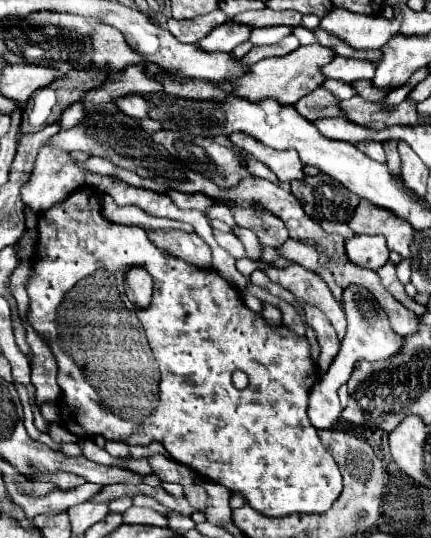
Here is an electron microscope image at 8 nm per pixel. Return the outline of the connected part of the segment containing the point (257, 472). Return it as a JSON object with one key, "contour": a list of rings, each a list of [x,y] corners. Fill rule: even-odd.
{"contour":[[[81,187],[79,191],[75,191],[67,199],[63,199],[63,203],[57,203],[55,207],[51,207],[43,215],[39,215],[37,231],[39,231],[39,241],[37,241],[37,249],[35,249],[35,257],[33,257],[33,273],[31,273],[31,279],[27,281],[27,293],[31,299],[27,319],[29,319],[31,327],[41,336],[51,339],[57,337],[57,329],[55,329],[57,313],[53,313],[53,309],[57,311],[61,303],[55,303],[55,301],[103,301],[103,303],[109,303],[107,317],[109,317],[111,325],[119,325],[119,331],[109,331],[111,351],[107,353],[107,383],[95,383],[97,373],[93,375],[93,381],[89,381],[89,375],[85,375],[87,369],[83,371],[81,367],[77,367],[75,361],[67,355],[56,356],[57,363],[59,363],[57,383],[61,387],[59,413],[61,413],[61,423],[67,427],[69,433],[73,433],[77,437],[101,435],[107,441],[125,441],[129,445],[149,445],[153,441],[157,441],[167,449],[167,453],[177,463],[191,467],[201,479],[209,479],[213,483],[225,485],[229,491],[237,491],[237,493],[245,495],[249,505],[267,517],[285,517],[291,513],[323,513],[333,505],[333,501],[339,497],[339,493],[343,489],[343,479],[341,479],[335,459],[323,447],[323,443],[317,435],[317,429],[311,425],[311,421],[307,417],[309,389],[315,383],[315,377],[313,377],[315,361],[311,361],[311,349],[309,349],[307,337],[297,335],[295,331],[291,331],[285,325],[273,327],[265,319],[261,319],[261,315],[255,315],[253,311],[249,311],[243,305],[239,291],[233,285],[229,285],[217,271],[195,267],[191,263],[185,263],[185,261],[161,251],[159,247],[155,247],[149,241],[147,233],[139,227],[123,227],[123,225],[115,225],[109,219],[105,219],[101,213],[101,195],[93,187]],[[129,267],[145,267],[154,280],[151,305],[147,309],[135,309],[135,305],[129,303],[129,299],[125,295],[123,287],[125,287],[125,273],[129,271]],[[235,369],[241,369],[249,377],[249,385],[241,391],[237,391],[231,383],[231,373]]]}

